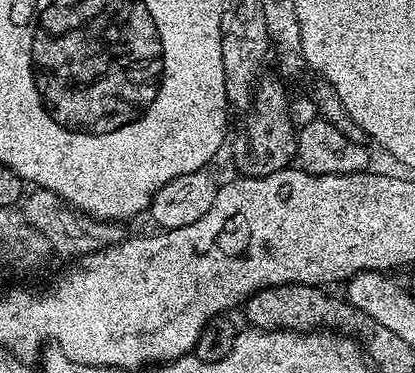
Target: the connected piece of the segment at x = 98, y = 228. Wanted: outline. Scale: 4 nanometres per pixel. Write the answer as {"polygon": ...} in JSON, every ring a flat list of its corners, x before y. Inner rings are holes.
{"polygon":[[34,187,33,190,25,196,24,199,24,218,28,225,34,228,39,234,50,243,51,252,58,255,74,255,70,257,81,257,84,255,91,255,100,249,108,249,112,245,121,243,123,239,127,238,128,231,125,231,121,222,113,219,93,219,91,215,85,215,84,212,78,211,72,204,63,201,56,193,52,193,43,187]]}

